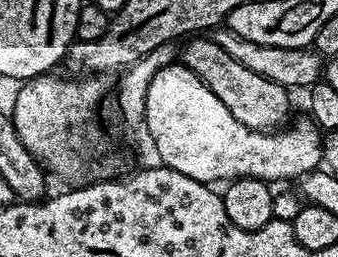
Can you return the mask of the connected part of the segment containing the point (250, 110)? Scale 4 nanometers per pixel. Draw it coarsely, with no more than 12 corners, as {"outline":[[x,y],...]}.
{"outline":[[192,37],[183,66],[241,127],[289,122],[289,88],[258,77],[213,38]]}

